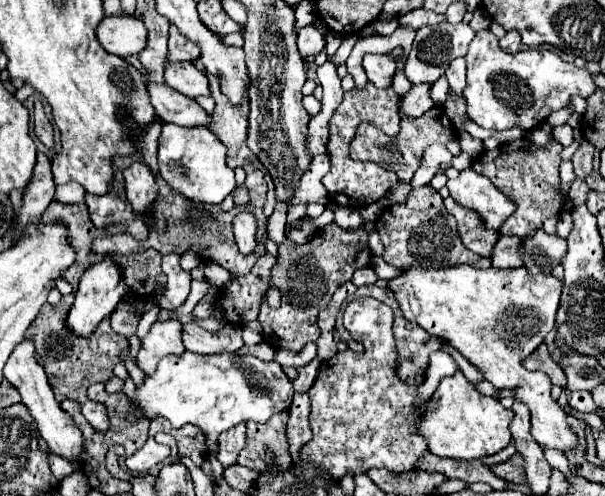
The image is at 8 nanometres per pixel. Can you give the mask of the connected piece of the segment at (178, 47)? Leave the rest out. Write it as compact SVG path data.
M170 24L170 38L168 38L168 60L170 62L190 62L200 56L200 48L192 42L186 40L174 24Z

